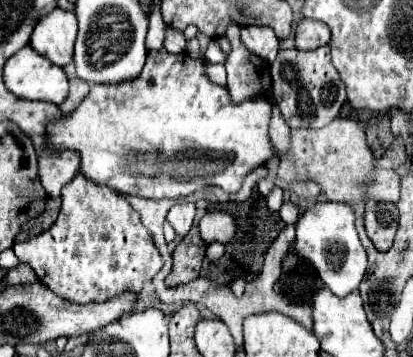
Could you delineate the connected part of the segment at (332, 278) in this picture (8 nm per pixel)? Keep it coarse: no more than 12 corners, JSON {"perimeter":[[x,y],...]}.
{"perimeter":[[316,201],[296,255],[338,297],[358,289],[366,251],[348,203]]}

